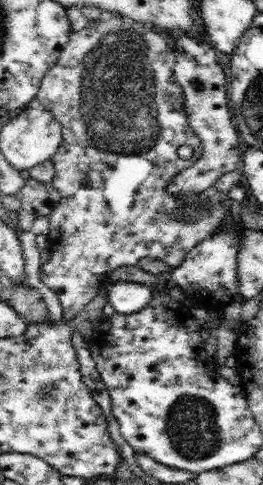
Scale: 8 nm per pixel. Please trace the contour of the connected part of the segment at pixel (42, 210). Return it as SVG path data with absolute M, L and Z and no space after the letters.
M27 176L18 197L21 202L18 214L18 229L31 231L34 220L49 216L60 202L60 193L53 183L40 182Z

